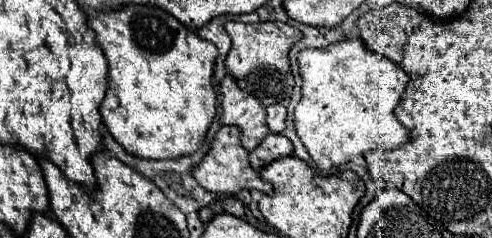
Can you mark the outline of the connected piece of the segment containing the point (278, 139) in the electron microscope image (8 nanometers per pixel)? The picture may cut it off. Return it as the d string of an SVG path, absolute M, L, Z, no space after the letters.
M269 133L261 145L249 153L249 163L253 169L261 171L267 163L287 155L293 155L293 143L289 143L289 139L281 133Z

